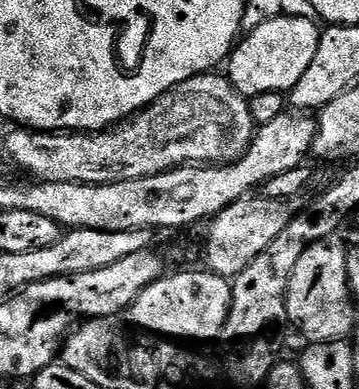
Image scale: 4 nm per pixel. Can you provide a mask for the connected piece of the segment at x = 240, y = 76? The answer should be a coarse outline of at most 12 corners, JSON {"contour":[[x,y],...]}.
{"contour":[[289,16],[250,31],[227,61],[247,98],[288,93],[322,29]]}

